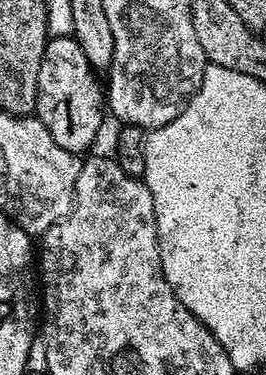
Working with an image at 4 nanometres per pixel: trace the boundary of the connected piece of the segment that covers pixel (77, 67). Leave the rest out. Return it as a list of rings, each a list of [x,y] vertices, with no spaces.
[[[51,37],[46,43],[44,60],[38,77],[38,105],[36,116],[52,132],[52,140],[68,152],[81,155],[94,142],[102,126],[104,114],[104,86],[98,83],[99,75],[90,66],[83,49],[74,37]]]

